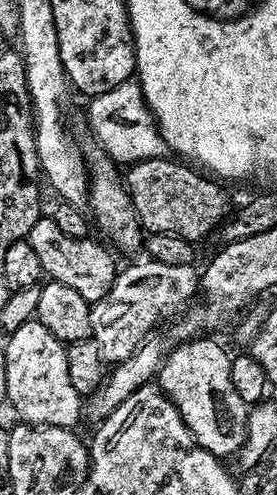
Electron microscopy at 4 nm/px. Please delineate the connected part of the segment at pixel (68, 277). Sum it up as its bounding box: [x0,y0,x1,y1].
[28,217,116,304]

